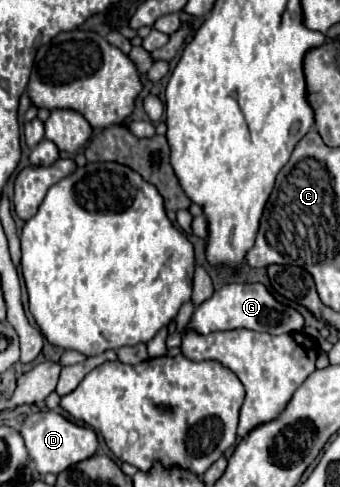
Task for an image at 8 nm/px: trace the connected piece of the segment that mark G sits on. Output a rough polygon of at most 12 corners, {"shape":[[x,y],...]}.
{"shape":[[227,284],[189,328],[301,332],[303,316],[265,284]]}

